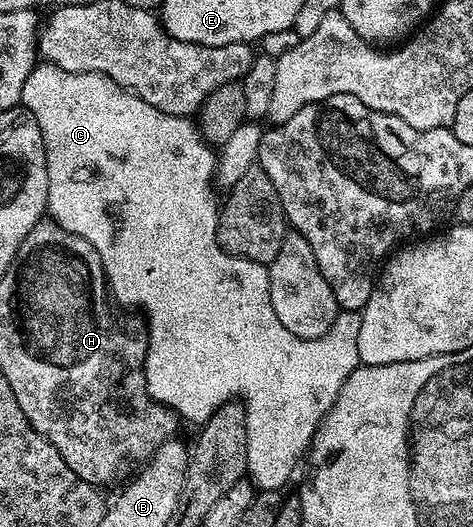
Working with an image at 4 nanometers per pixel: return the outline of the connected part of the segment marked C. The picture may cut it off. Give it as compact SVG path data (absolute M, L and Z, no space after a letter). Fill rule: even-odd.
M49 64L35 65L34 71L24 80L22 89L21 105L32 116L36 116L36 124L40 124L40 132L44 140L46 149L46 167L48 168L48 200L46 208L49 217L58 225L66 227L68 232L81 234L84 240L92 244L92 248L98 250L98 255L102 261L102 267L106 273L106 284L108 293L119 307L122 306L143 306L146 314L150 317L148 322L148 333L146 335L146 390L150 393L151 399L155 403L164 402L168 404L171 411L175 410L180 398L174 398L176 390L176 346L184 346L184 352L192 350L198 354L202 348L212 348L212 340L216 340L216 346L230 340L246 342L246 350L252 350L254 358L254 368L250 370L250 376L246 378L246 392L240 399L246 408L246 431L248 432L248 460L246 469L248 478L259 491L283 489L282 485L290 478L290 473L294 470L294 465L298 461L307 457L308 451L313 443L314 434L318 431L318 426L322 423L327 412L332 408L344 380L360 365L358 360L358 337L360 336L361 313L352 310L342 310L336 316L332 328L323 338L316 340L304 340L300 336L292 336L280 320L276 320L274 309L270 303L270 292L268 289L268 270L263 263L244 260L243 258L233 258L220 248L218 243L218 212L220 209L220 198L214 195L216 189L215 163L216 154L209 142L202 139L202 133L198 131L197 125L189 117L181 118L174 113L160 112L160 108L152 108L140 96L136 96L131 90L126 90L120 84L116 84L108 76L103 74L69 74L60 68Z

